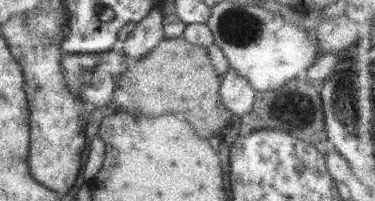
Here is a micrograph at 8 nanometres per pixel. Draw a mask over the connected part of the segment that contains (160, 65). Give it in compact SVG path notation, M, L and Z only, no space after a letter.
M182 37L164 38L140 61L128 60L126 70L118 75L117 89L130 96L130 113L140 113L152 119L160 115L172 115L174 119L182 119L182 123L192 123L192 126L186 123L186 127L190 127L190 131L194 131L198 137L210 137L233 117L220 105L220 81L210 62L207 49L191 45Z

